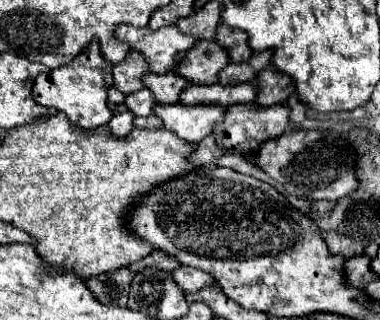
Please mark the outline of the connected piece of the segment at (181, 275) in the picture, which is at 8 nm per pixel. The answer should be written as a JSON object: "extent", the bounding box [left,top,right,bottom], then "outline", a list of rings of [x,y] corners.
{"extent":[172,265,214,293],"outline":[[[180,265],[178,269],[174,269],[172,279],[182,287],[184,293],[194,293],[194,291],[202,289],[204,285],[214,285],[214,277],[210,277],[208,273],[204,273],[200,269],[186,267],[186,265]]]}

